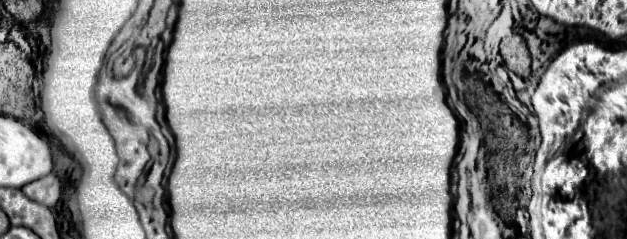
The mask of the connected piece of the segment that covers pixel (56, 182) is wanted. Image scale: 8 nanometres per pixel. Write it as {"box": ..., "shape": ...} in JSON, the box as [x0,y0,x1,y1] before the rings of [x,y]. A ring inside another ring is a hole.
{"box":[22,172,62,208],"shape":[[[50,172],[46,178],[38,178],[26,186],[22,186],[22,192],[30,200],[52,208],[52,206],[56,206],[56,202],[62,196],[62,184],[60,184],[60,178],[54,172]]]}

